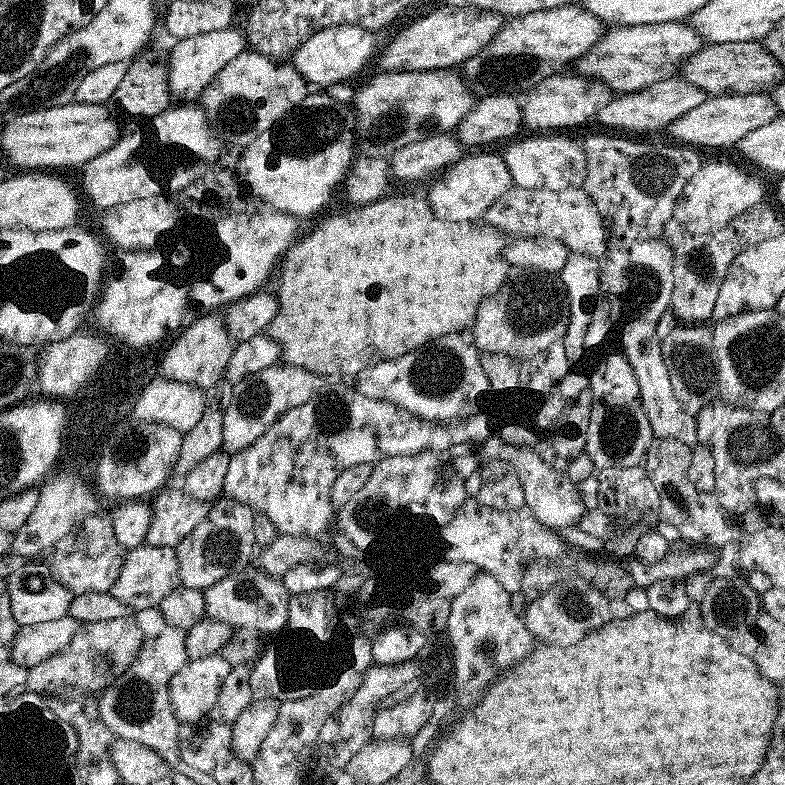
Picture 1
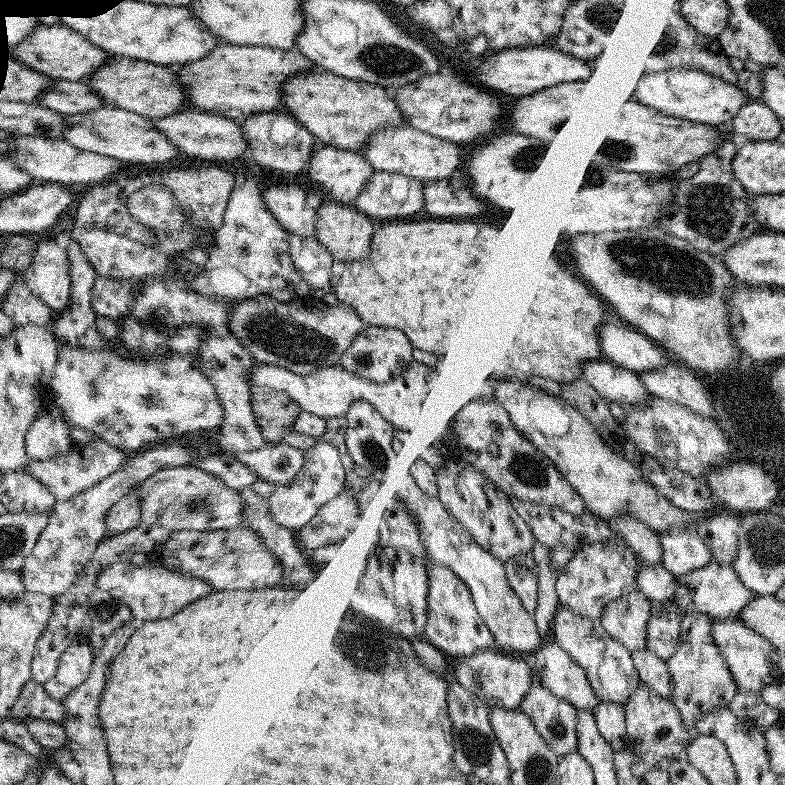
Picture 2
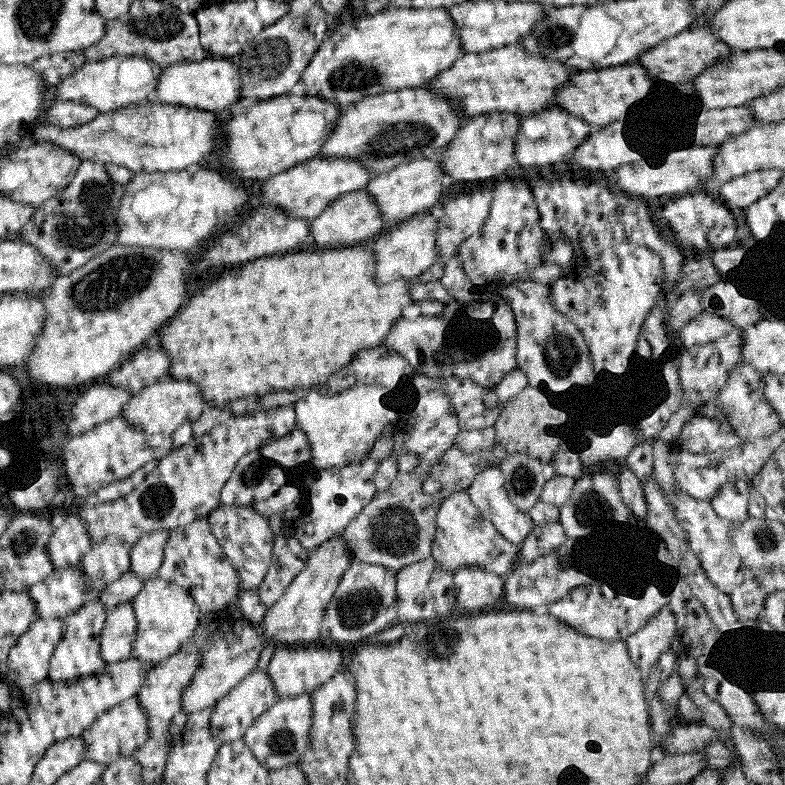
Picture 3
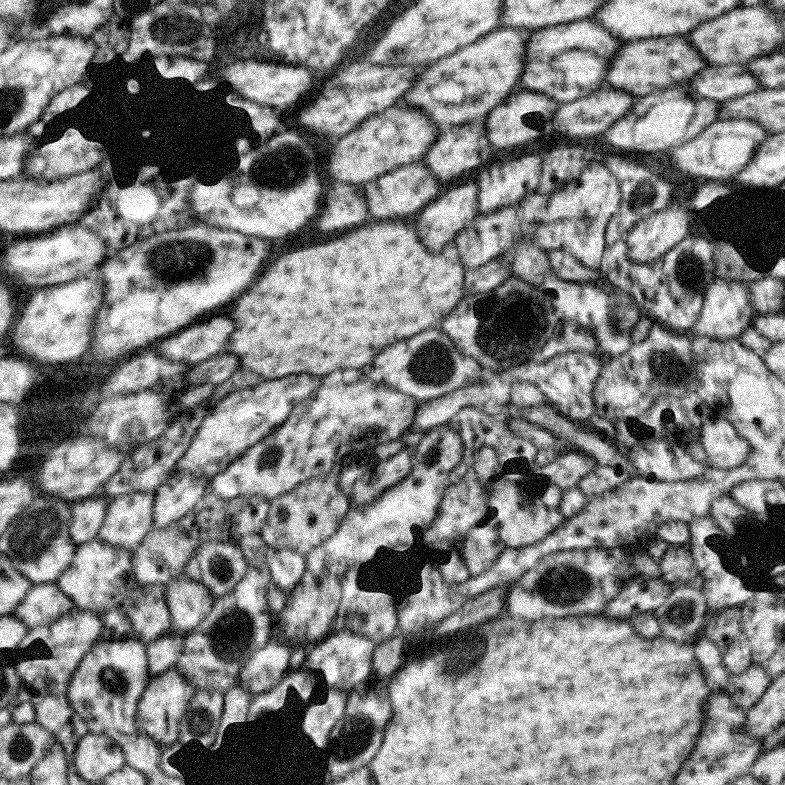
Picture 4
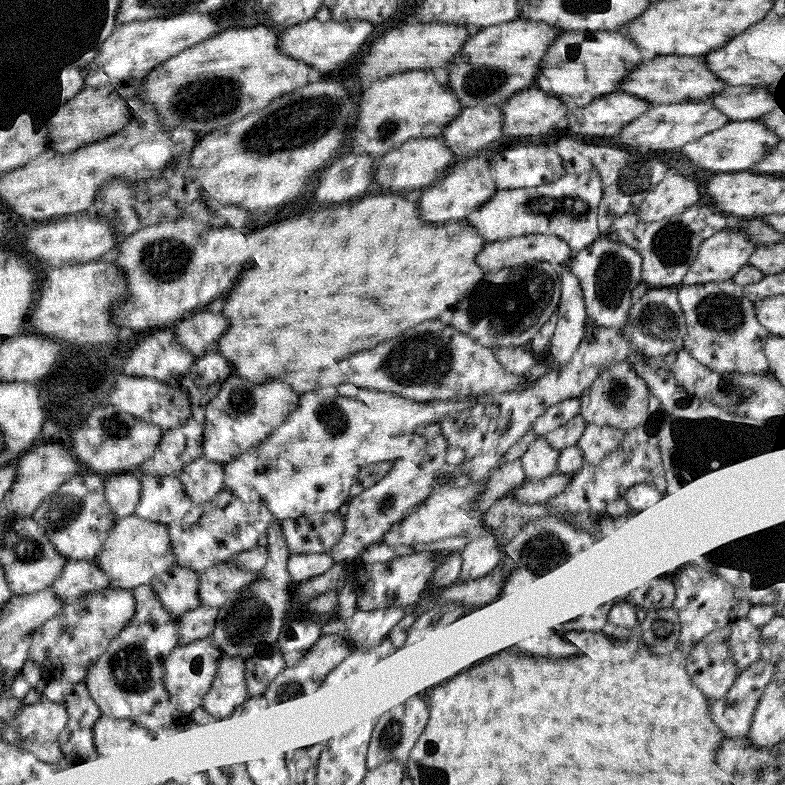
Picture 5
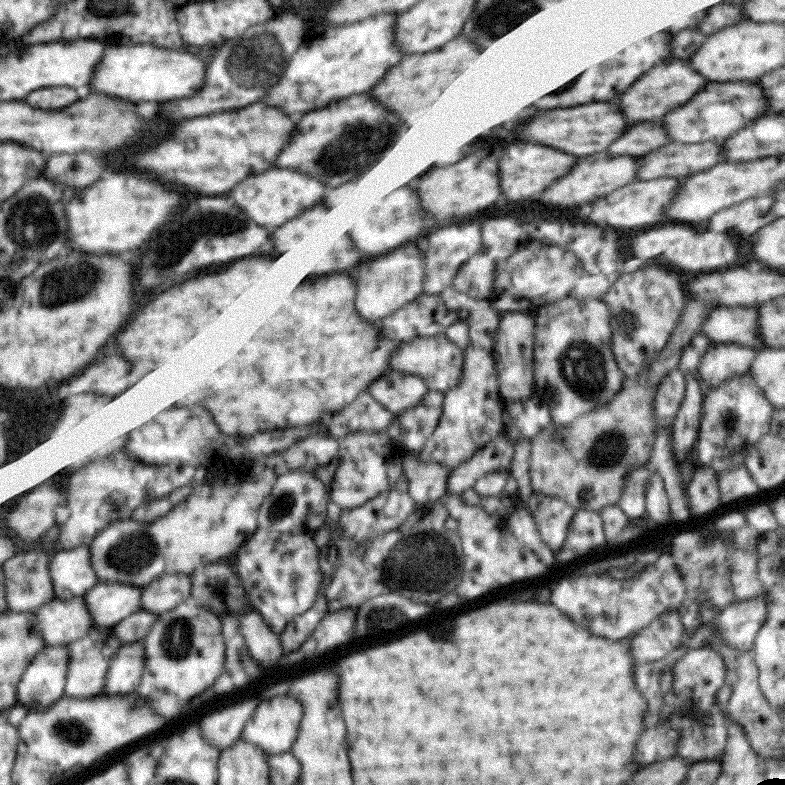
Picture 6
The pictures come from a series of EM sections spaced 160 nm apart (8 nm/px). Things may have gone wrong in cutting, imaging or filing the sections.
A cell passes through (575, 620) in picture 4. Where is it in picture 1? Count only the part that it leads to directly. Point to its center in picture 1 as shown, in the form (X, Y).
(613, 757)

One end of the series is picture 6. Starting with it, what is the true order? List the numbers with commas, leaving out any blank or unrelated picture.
6, 3, 2, 4, 5, 1

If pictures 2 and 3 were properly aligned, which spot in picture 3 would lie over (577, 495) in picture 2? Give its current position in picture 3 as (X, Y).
(223, 490)

